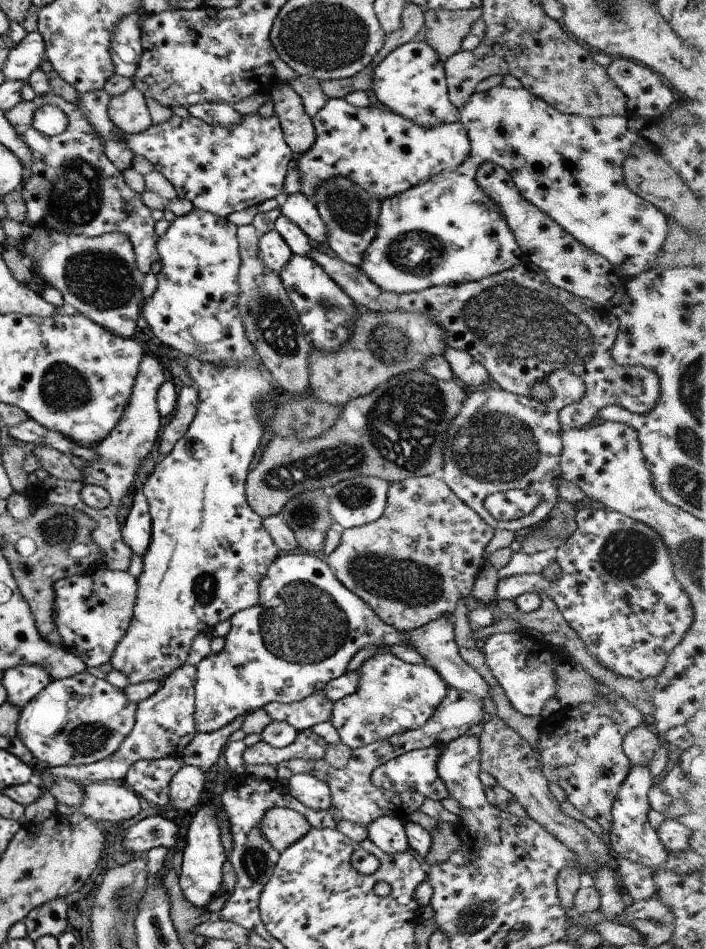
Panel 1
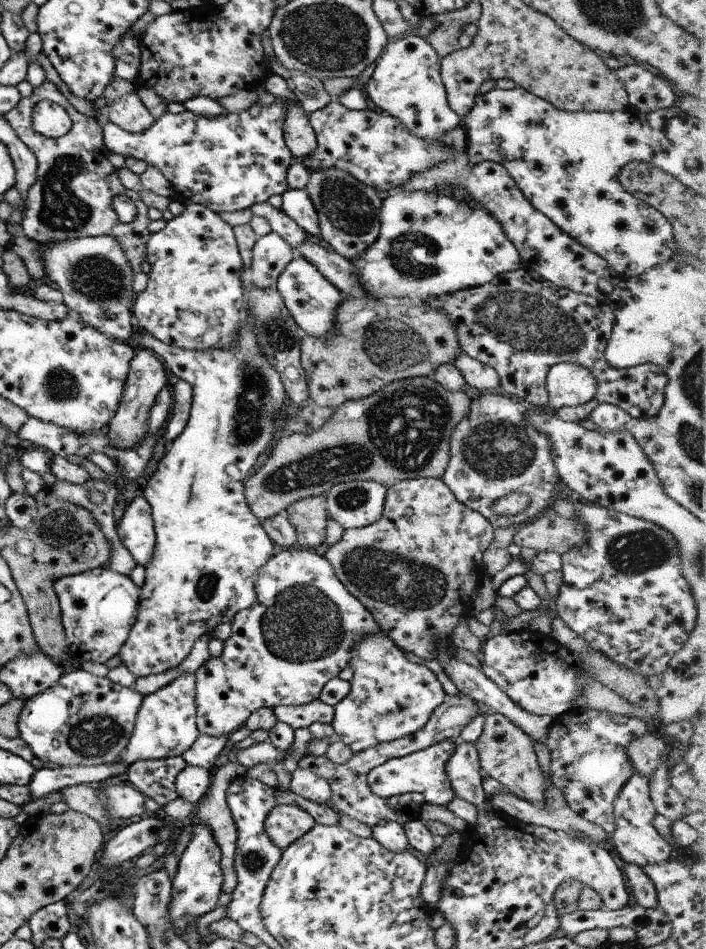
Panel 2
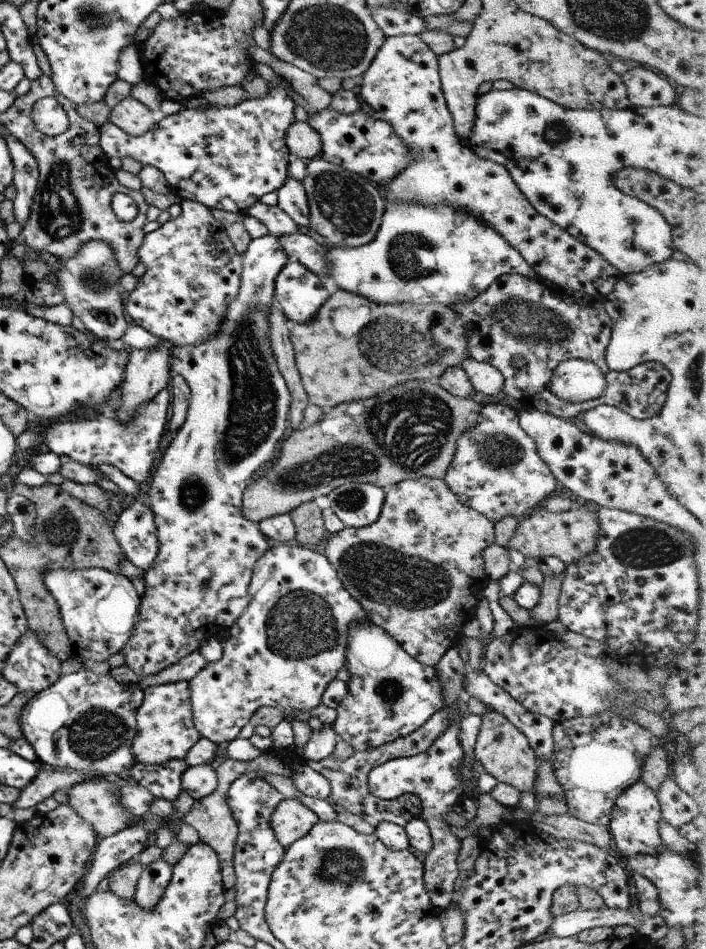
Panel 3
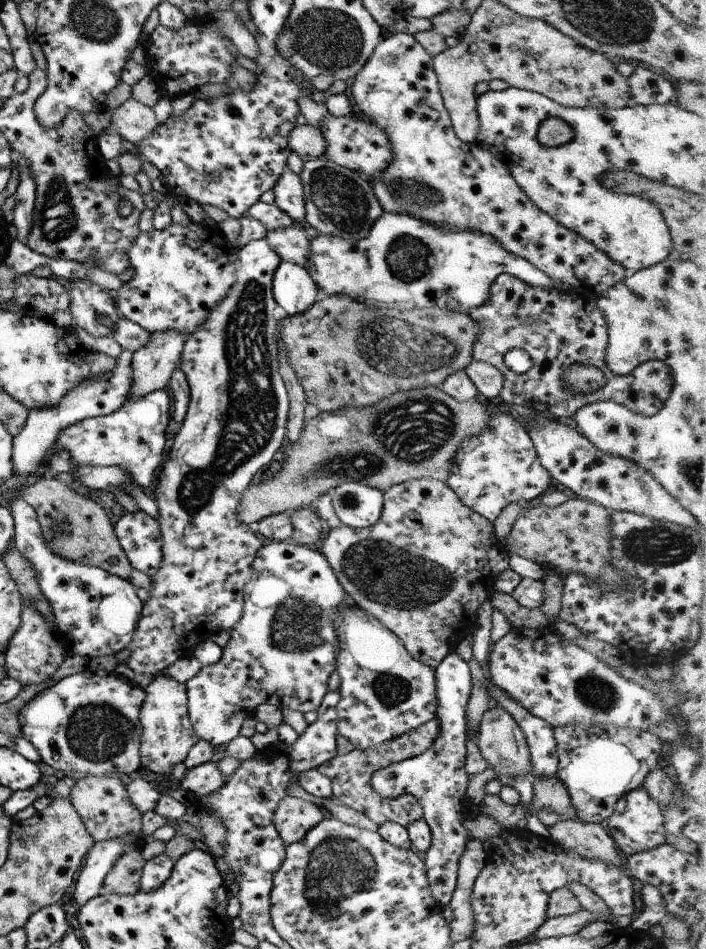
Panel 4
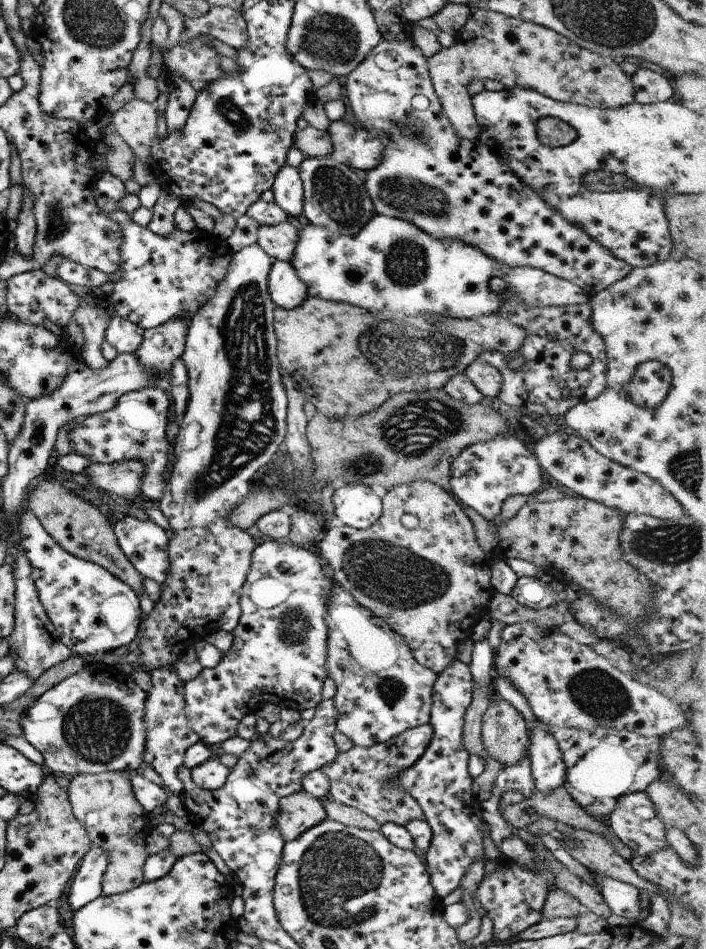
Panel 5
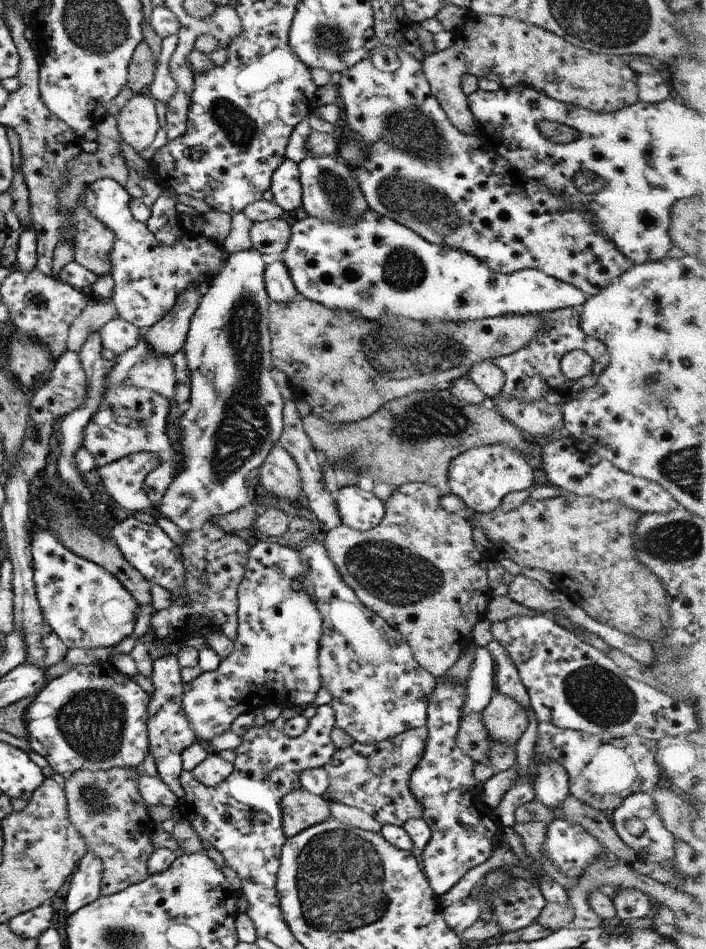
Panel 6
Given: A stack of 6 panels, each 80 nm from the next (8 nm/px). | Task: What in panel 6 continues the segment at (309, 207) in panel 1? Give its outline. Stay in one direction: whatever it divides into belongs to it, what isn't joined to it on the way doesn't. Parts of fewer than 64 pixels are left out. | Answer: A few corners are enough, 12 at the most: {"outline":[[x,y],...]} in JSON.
{"outline":[[289,159],[270,178],[272,201],[293,212],[301,206],[297,165]]}

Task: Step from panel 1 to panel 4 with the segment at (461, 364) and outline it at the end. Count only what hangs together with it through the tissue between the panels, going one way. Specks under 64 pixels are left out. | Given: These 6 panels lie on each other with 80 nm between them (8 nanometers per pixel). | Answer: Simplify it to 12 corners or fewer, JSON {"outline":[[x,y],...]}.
{"outline":[[472,358],[463,371],[476,391],[495,398],[503,377],[491,364]]}

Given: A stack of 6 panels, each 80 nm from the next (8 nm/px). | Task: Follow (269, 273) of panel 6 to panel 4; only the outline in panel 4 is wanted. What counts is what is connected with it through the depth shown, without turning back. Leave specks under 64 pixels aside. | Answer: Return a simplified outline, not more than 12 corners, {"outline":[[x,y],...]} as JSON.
{"outline":[[281,261],[272,297],[287,316],[325,294],[301,265]]}

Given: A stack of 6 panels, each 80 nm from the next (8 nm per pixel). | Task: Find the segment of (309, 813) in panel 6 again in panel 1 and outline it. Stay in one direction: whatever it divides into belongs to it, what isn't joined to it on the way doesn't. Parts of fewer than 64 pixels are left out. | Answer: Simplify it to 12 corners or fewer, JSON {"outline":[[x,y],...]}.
{"outline":[[267,809],[260,833],[278,853],[310,828],[302,814]]}

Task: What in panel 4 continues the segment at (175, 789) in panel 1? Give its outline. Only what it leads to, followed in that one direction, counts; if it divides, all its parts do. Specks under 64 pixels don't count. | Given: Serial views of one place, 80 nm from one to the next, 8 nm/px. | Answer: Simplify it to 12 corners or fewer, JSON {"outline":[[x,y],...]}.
{"outline":[[216,763],[187,769],[183,790],[202,797],[218,791],[224,782]]}

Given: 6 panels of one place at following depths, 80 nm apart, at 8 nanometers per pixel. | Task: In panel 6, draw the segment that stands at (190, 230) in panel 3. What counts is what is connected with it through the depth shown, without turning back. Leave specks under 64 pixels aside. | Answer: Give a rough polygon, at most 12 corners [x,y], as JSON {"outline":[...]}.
{"outline":[[94,179],[88,211],[114,234],[117,317],[139,330],[228,258],[192,231],[160,245],[113,179]]}

